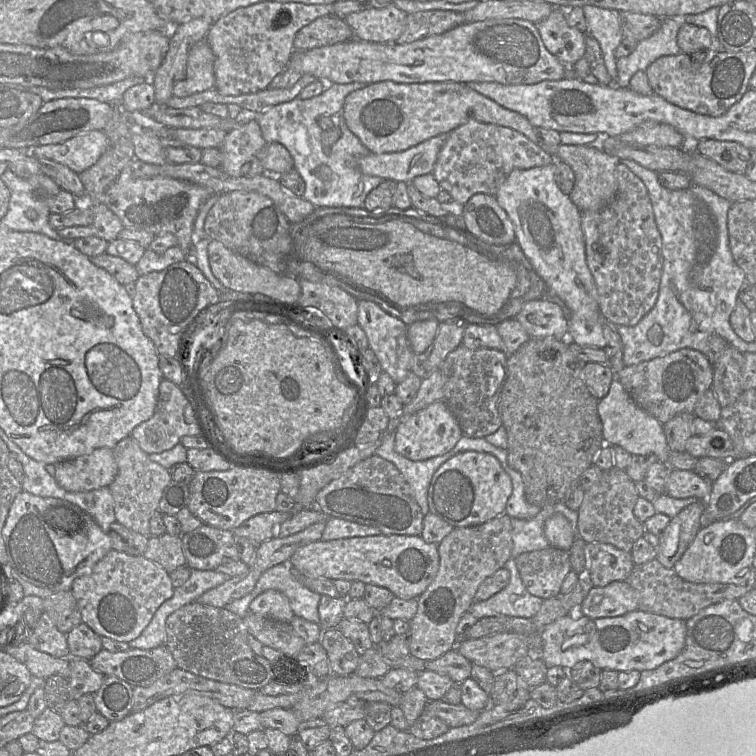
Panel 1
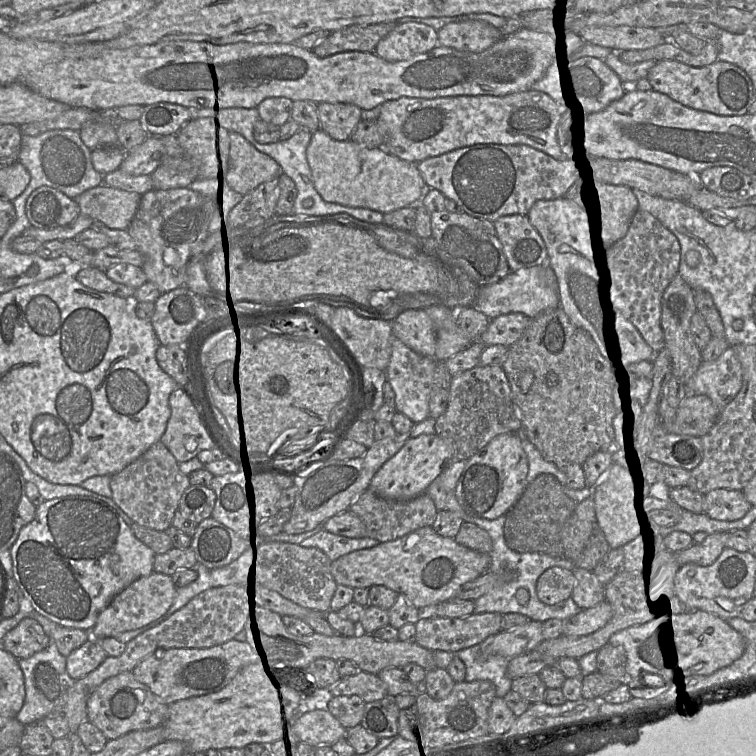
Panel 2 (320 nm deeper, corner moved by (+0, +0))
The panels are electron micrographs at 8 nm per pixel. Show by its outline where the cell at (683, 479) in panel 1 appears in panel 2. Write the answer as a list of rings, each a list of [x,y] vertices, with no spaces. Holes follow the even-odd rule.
[[[715,489],[704,495],[704,512],[713,519],[736,521],[752,507],[741,490]]]

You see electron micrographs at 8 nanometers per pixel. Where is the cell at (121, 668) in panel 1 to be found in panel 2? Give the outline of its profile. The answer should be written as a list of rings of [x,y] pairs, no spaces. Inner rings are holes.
[[[237,639],[204,649],[167,649],[161,659],[154,654],[138,664],[132,673],[137,681],[145,684],[166,704],[191,697],[217,692],[227,686],[245,666],[256,662],[268,662],[257,657],[252,648]]]

